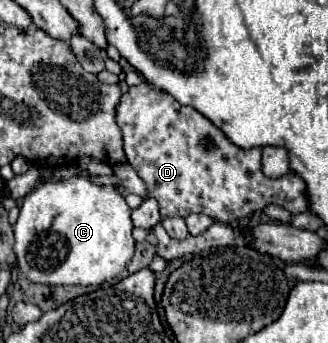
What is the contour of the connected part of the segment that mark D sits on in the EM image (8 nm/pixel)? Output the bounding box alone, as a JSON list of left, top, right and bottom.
[116,82,308,224]

